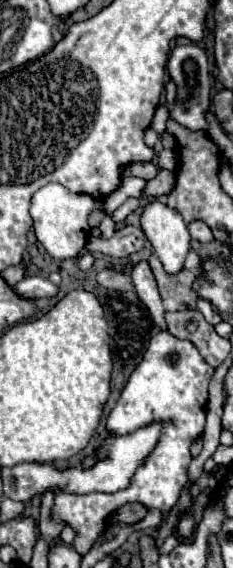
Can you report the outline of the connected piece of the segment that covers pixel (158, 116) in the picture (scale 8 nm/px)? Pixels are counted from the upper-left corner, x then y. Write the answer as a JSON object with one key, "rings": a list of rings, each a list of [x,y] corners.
{"rings":[[[187,44],[187,46],[177,46],[171,52],[167,72],[171,80],[175,82],[177,96],[173,104],[161,104],[153,116],[151,128],[159,134],[165,132],[167,120],[177,120],[183,128],[189,128],[191,132],[205,132],[209,134],[209,124],[207,124],[207,114],[211,112],[211,76],[209,76],[209,62],[205,52],[197,44]]]}

